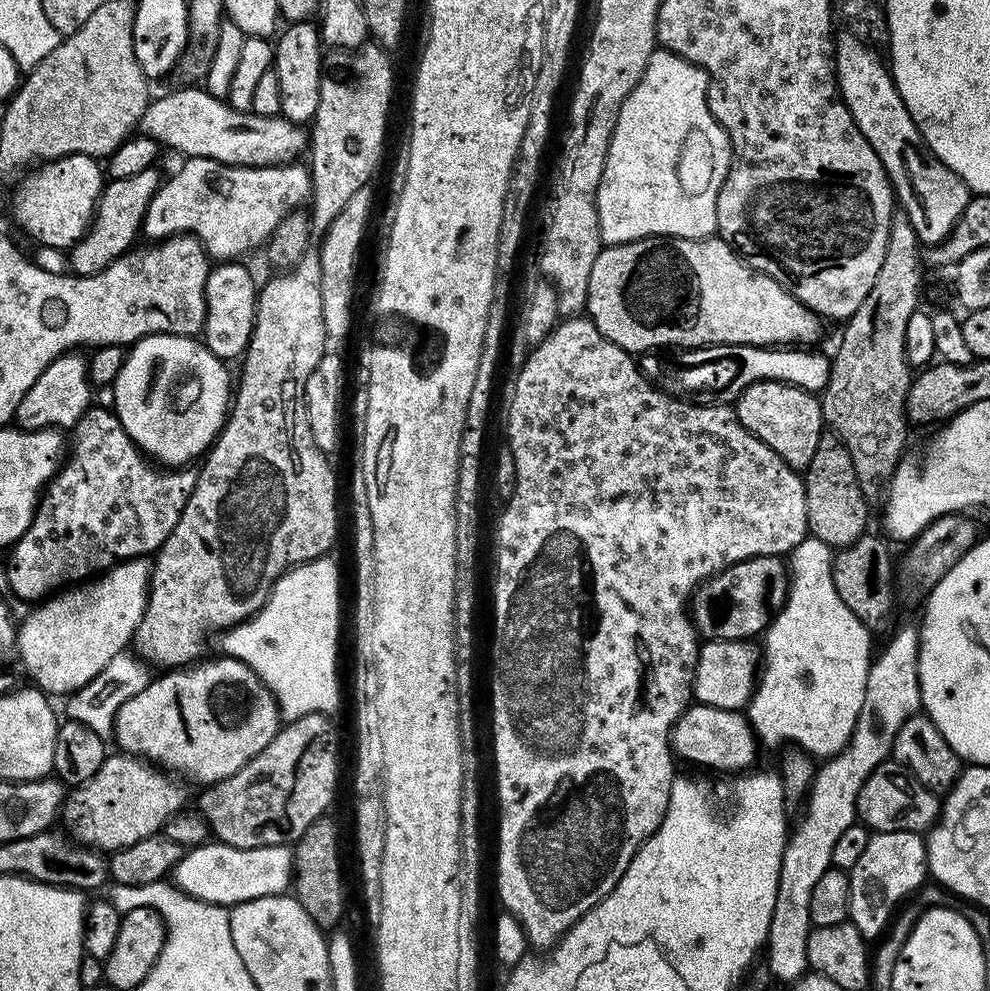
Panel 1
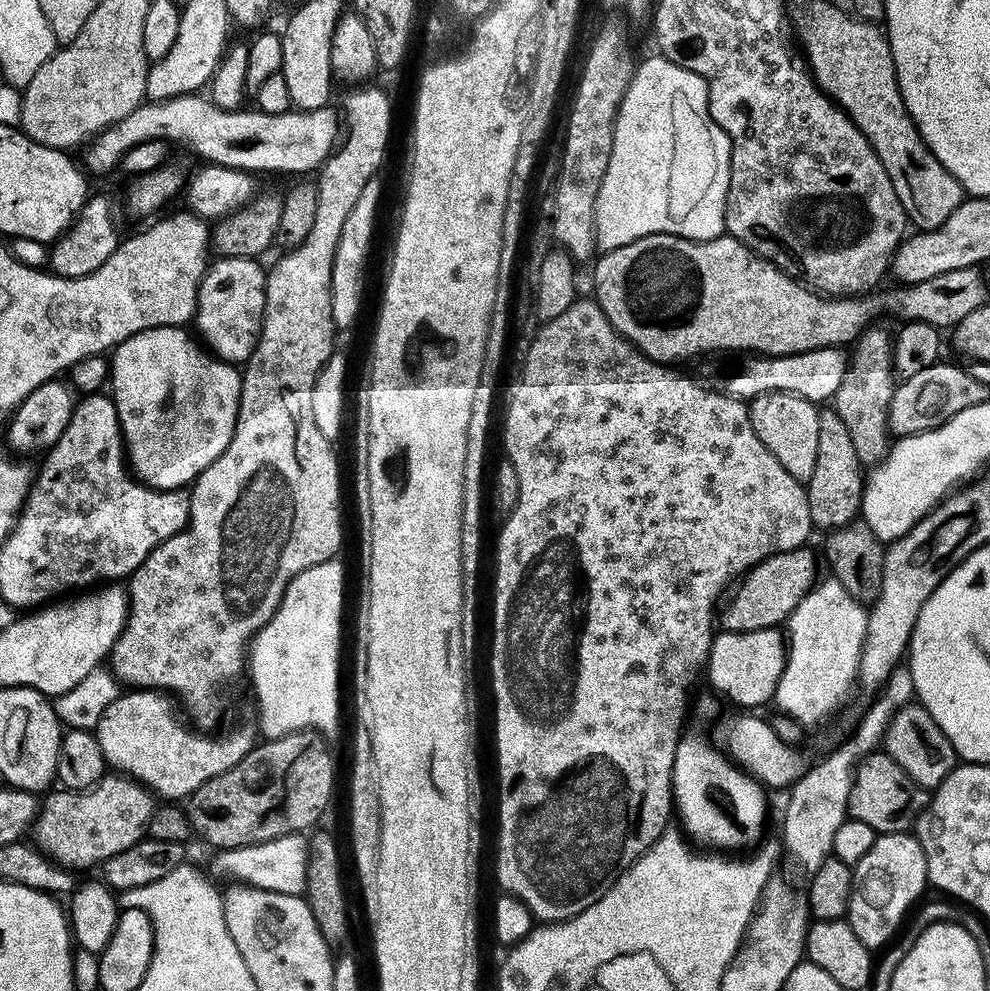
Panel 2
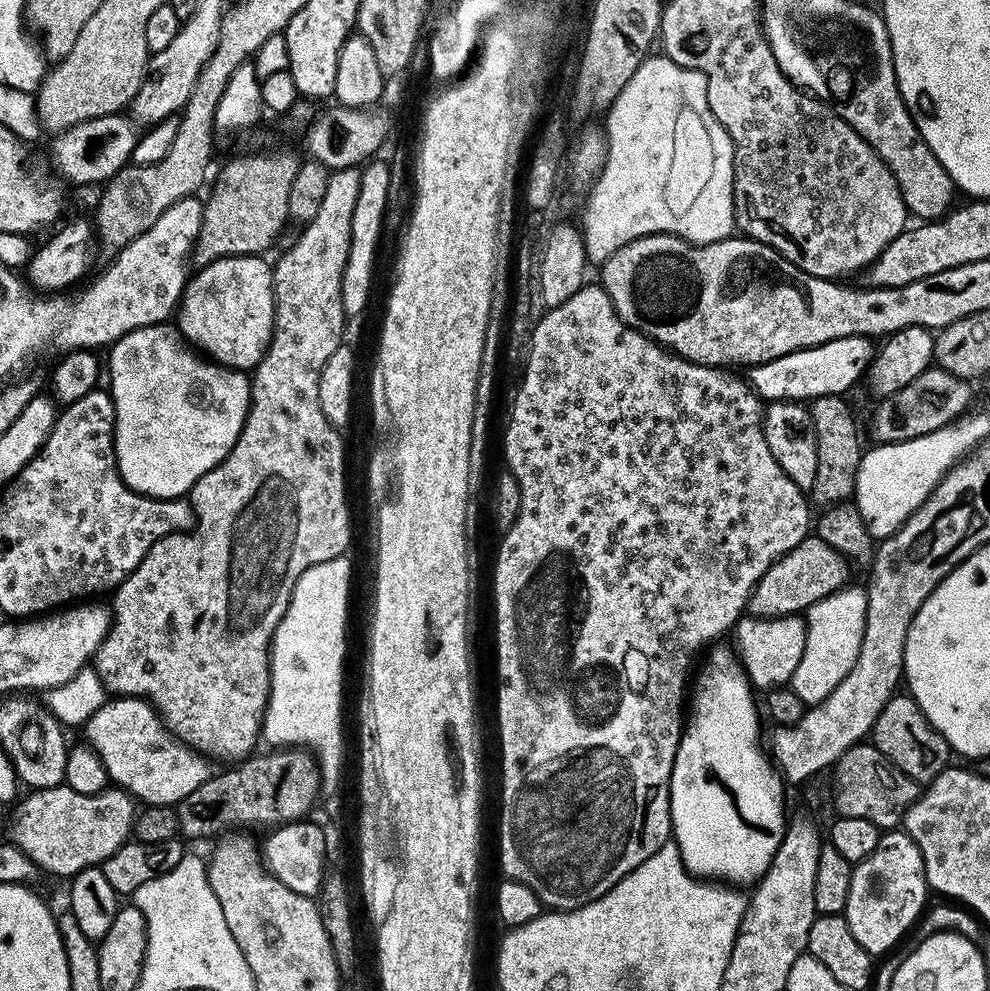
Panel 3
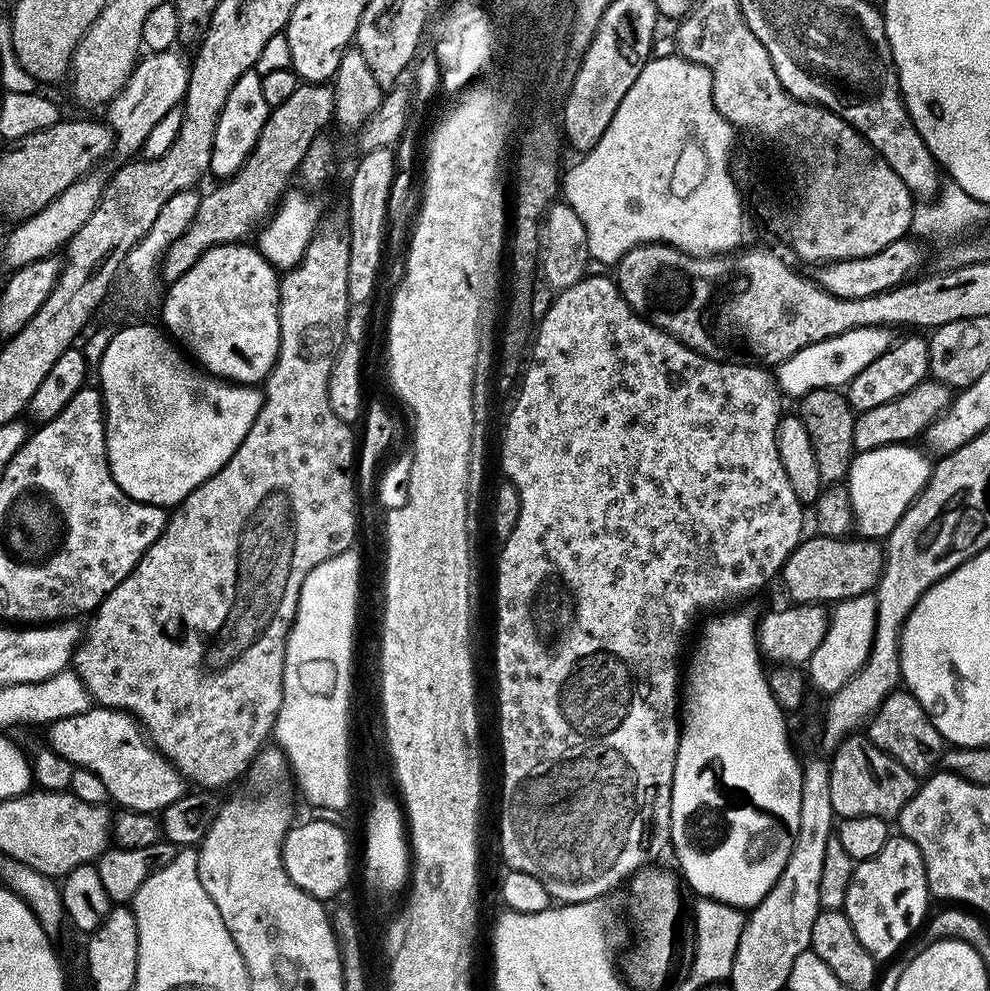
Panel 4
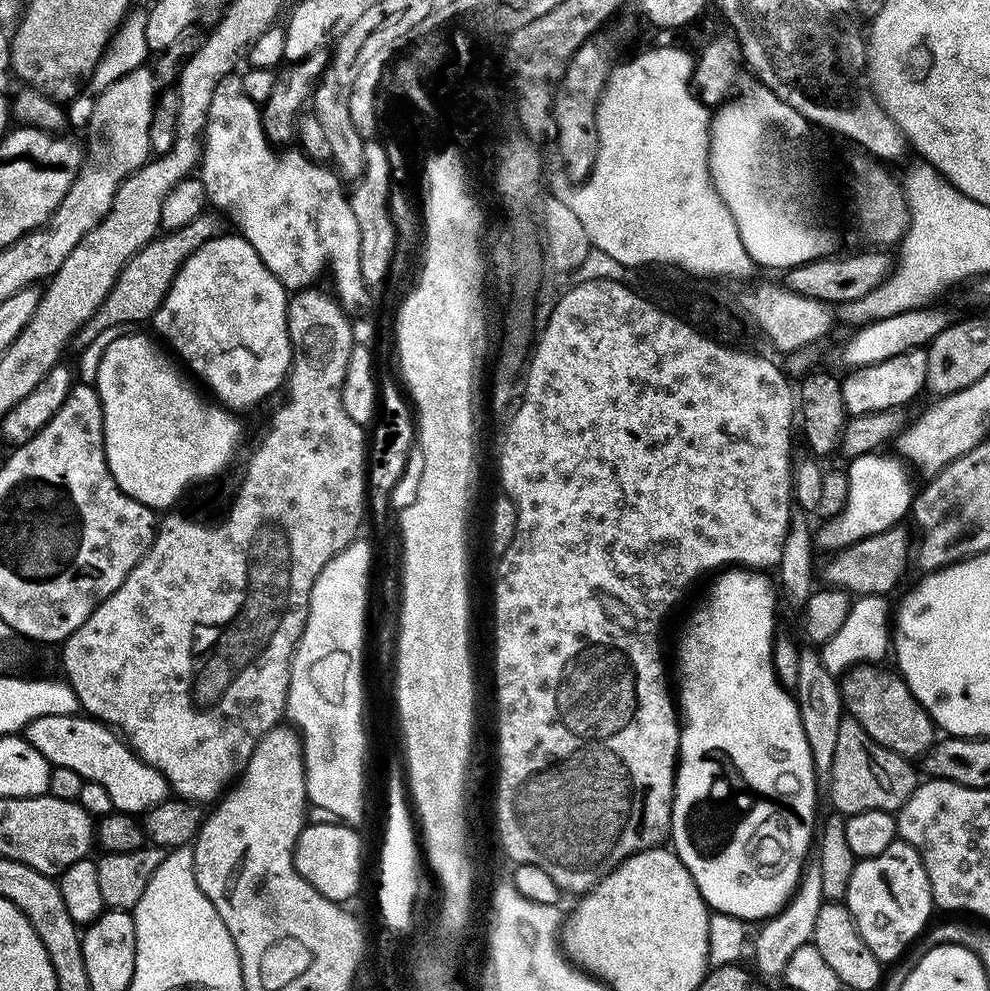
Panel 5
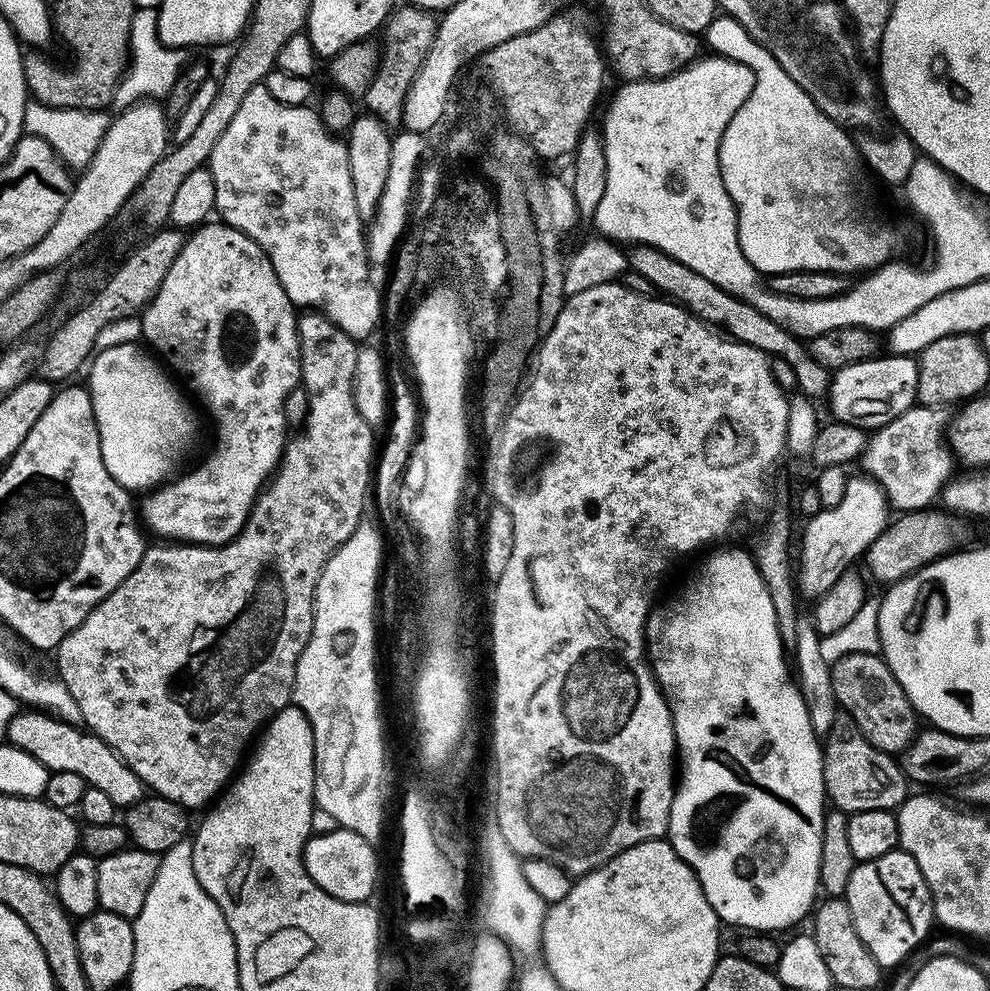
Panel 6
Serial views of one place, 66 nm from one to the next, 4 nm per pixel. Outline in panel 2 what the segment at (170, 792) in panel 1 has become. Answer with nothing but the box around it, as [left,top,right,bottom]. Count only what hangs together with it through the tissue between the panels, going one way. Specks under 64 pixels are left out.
[30,774,158,870]

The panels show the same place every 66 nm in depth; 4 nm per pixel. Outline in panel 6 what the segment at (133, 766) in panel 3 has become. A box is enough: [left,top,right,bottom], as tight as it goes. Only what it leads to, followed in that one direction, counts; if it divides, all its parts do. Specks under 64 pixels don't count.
[6,711,146,809]

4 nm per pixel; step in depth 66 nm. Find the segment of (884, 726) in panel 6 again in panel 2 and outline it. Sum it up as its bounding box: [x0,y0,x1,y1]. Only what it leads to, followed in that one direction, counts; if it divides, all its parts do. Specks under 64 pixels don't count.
[882,702,958,790]

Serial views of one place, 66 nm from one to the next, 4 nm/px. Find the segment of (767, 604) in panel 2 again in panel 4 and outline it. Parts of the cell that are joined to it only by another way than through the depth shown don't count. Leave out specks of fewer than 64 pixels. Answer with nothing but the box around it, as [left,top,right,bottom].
[782,536,884,606]

